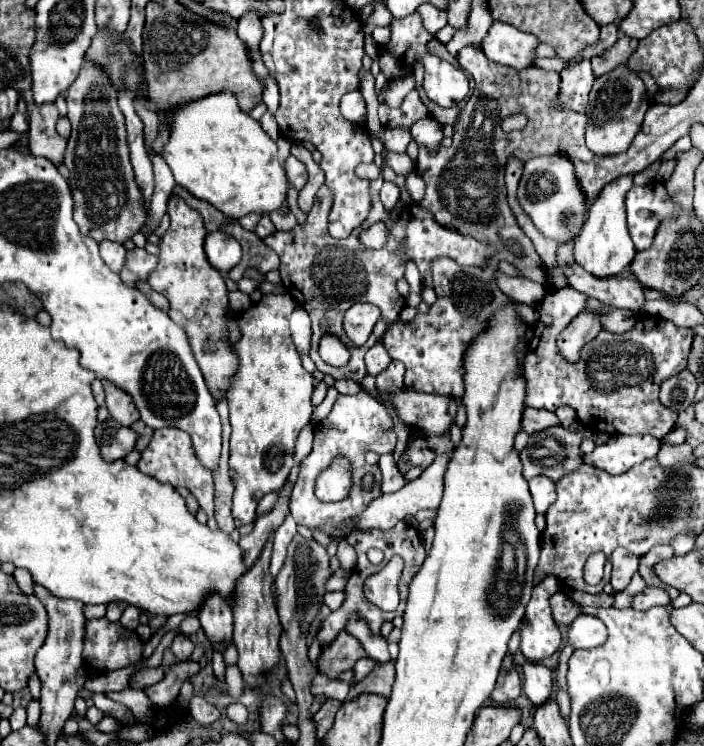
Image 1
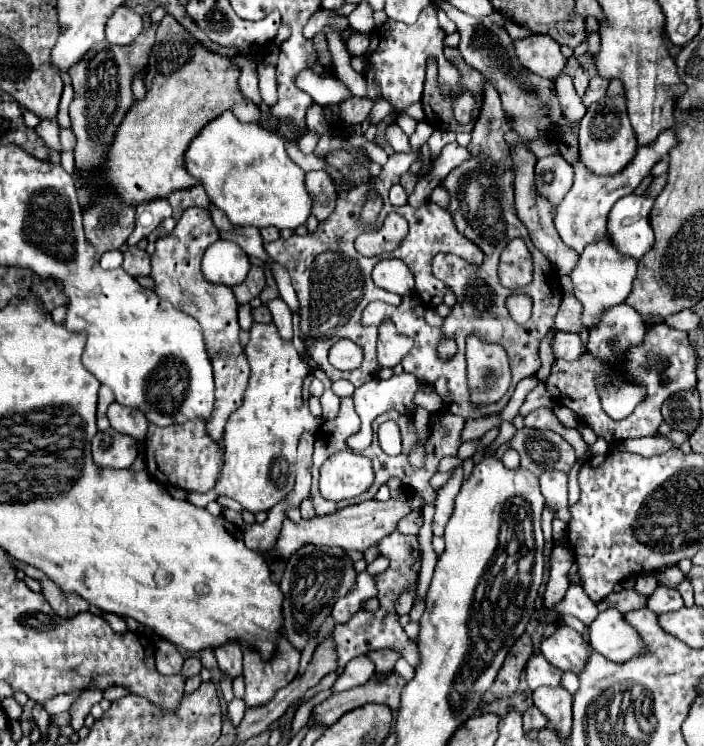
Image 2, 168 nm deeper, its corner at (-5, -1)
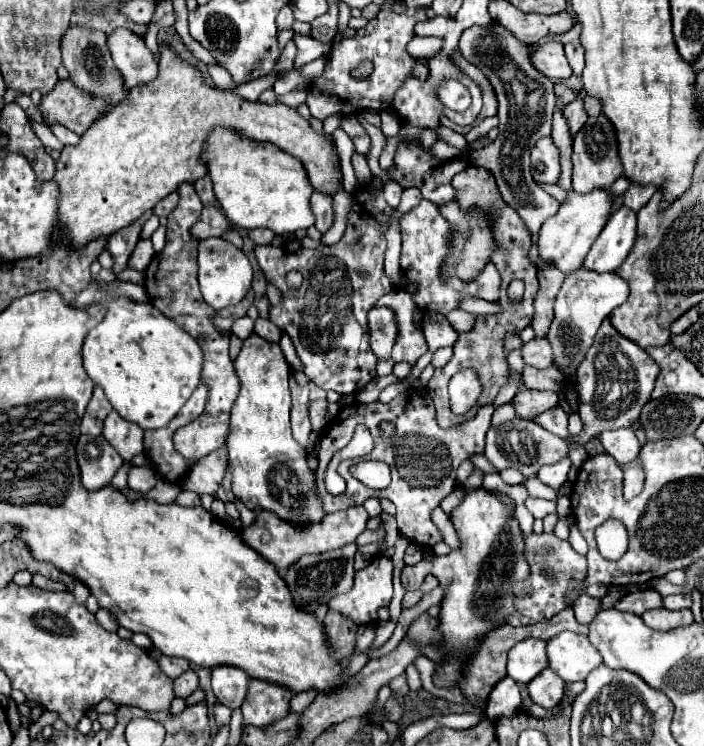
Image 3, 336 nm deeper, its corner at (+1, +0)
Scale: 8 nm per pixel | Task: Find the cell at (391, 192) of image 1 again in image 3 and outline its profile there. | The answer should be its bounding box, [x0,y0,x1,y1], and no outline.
[385,181,403,207]

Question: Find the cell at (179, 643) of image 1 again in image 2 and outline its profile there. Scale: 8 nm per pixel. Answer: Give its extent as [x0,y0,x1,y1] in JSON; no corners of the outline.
[183,658,201,680]

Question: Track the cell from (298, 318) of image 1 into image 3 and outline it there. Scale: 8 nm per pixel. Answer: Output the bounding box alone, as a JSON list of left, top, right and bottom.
[195,205,235,239]

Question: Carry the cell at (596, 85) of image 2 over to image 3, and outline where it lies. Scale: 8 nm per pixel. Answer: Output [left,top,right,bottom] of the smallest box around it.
[565,95,587,135]

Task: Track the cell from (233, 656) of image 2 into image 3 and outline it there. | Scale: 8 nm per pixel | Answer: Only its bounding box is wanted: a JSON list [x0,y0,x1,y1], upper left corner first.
[211,665,249,709]

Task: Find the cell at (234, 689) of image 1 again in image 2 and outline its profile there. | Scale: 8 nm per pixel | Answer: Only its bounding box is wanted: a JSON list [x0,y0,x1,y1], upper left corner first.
[227,698,245,726]

